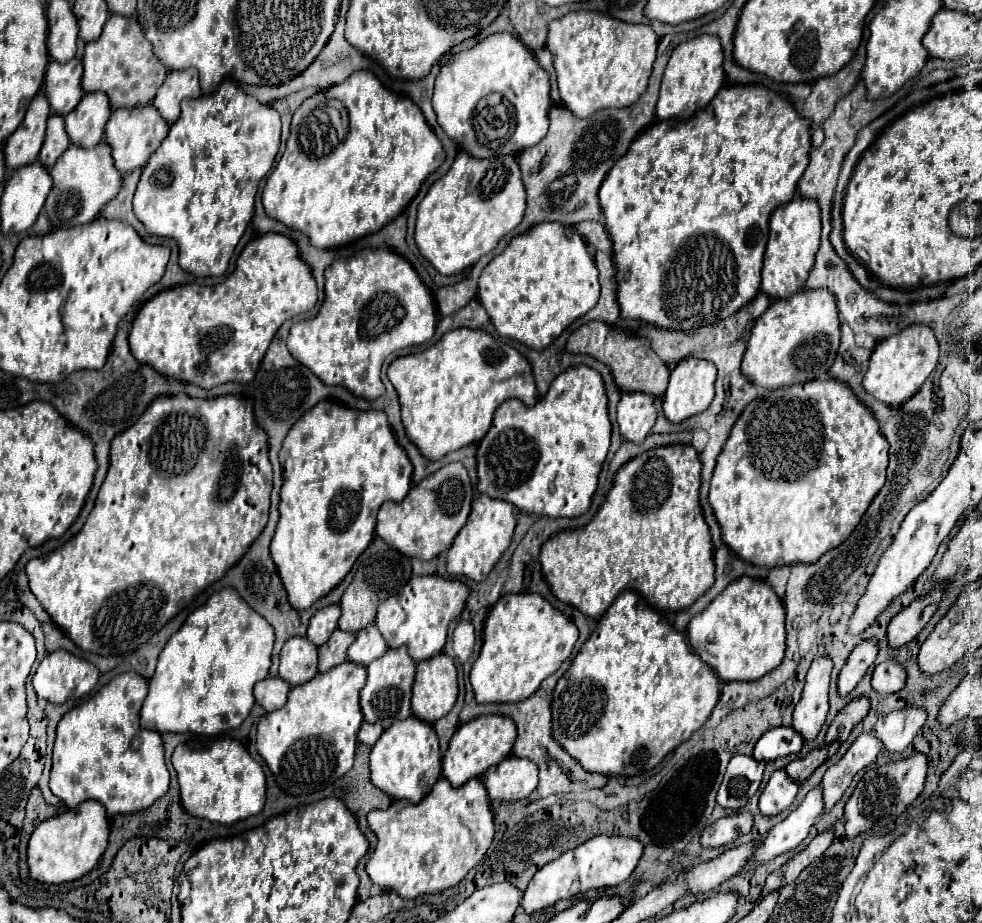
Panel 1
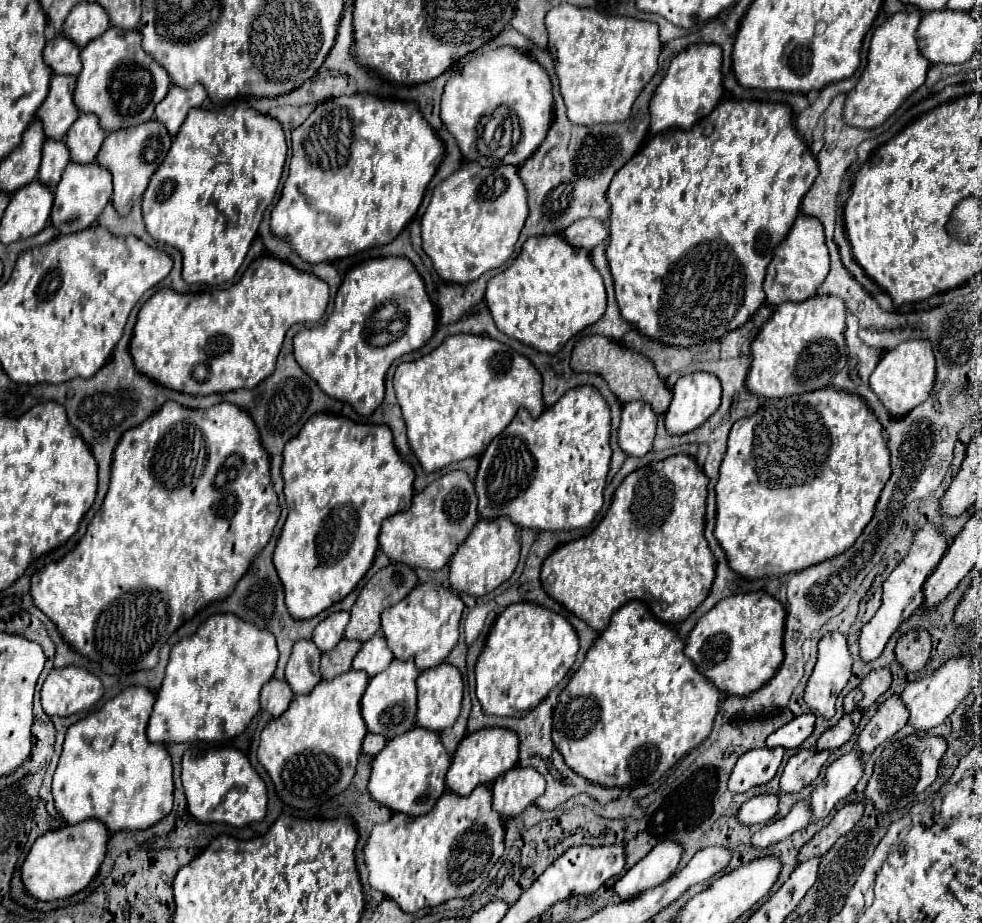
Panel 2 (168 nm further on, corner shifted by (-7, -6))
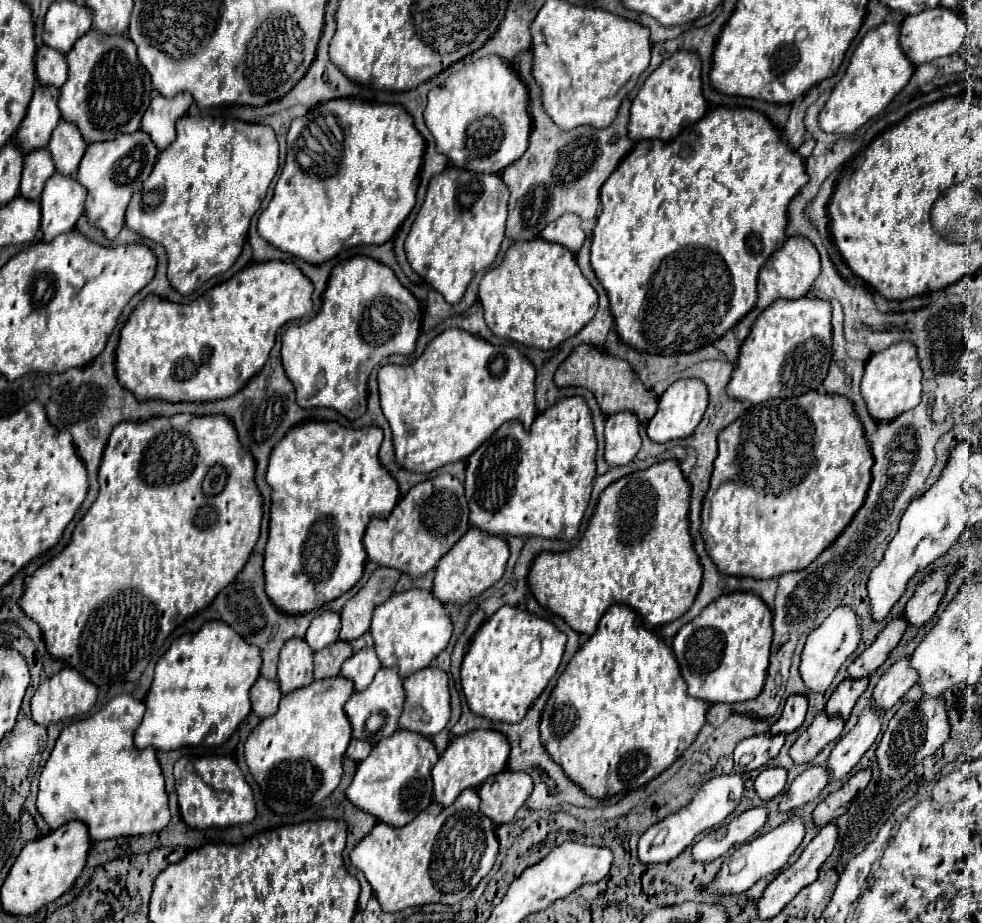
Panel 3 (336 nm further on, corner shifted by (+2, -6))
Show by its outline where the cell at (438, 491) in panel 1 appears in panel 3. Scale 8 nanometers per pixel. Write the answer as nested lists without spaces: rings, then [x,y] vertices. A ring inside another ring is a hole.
[[[437,474],[413,486],[399,500],[389,518],[373,518],[363,536],[367,558],[379,566],[389,566],[411,578],[421,578],[433,570],[439,560],[469,530],[469,508],[463,484],[451,474]]]

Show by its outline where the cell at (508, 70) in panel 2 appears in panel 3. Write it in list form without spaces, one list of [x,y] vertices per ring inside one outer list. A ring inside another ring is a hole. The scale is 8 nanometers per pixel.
[[[485,56],[451,74],[443,86],[431,88],[423,116],[425,126],[435,138],[437,150],[445,154],[453,166],[497,174],[521,158],[521,154],[527,150],[531,132],[527,104],[527,86],[511,64],[499,56]],[[485,118],[493,118],[493,122],[497,122],[497,138],[469,138],[469,126],[473,126],[473,122],[485,122]]]

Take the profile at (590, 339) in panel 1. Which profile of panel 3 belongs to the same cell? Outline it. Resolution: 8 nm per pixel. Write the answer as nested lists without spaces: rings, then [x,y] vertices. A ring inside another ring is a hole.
[[[577,346],[565,362],[555,372],[555,384],[557,386],[583,386],[595,394],[595,400],[603,414],[617,414],[617,412],[633,412],[641,422],[649,422],[653,414],[657,412],[657,398],[651,390],[647,390],[639,378],[635,378],[635,372],[629,368],[629,364],[621,358],[609,356],[605,350],[595,346]]]

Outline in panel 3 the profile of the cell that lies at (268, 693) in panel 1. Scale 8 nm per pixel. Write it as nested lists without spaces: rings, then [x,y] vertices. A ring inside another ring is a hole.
[[[259,676],[257,682],[251,686],[249,694],[251,694],[253,712],[259,718],[267,718],[267,716],[273,716],[277,712],[279,700],[281,700],[281,690],[279,690],[279,684],[275,680],[267,680],[267,678]]]

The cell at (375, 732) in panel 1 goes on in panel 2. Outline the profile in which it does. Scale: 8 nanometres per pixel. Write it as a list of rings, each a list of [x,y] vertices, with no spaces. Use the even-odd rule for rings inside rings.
[[[368,732],[364,738],[364,744],[362,744],[362,752],[376,756],[384,746],[386,746],[386,738],[382,734],[370,734]]]

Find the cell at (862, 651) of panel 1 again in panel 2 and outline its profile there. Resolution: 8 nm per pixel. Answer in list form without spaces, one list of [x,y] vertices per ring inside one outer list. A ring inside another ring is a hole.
[[[928,524],[924,530],[920,530],[914,538],[914,544],[908,552],[908,556],[900,562],[900,566],[890,574],[890,578],[884,582],[884,594],[882,594],[882,606],[876,612],[876,616],[862,628],[858,646],[860,646],[860,658],[862,662],[874,662],[886,642],[890,640],[890,636],[900,628],[900,624],[904,620],[908,620],[912,616],[912,612],[922,604],[922,586],[926,584],[926,580],[930,578],[930,574],[934,572],[934,566],[938,566],[942,554],[946,552],[948,544],[944,540],[944,536],[938,532],[938,524]]]

